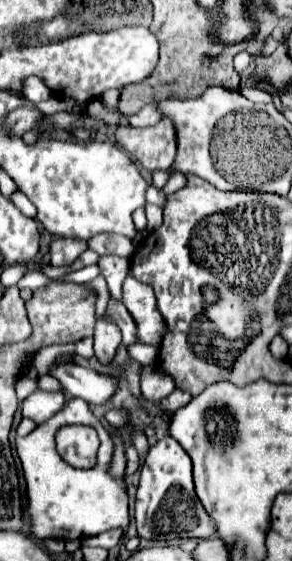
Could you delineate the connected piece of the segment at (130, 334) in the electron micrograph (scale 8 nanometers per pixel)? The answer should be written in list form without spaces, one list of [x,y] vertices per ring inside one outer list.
[[[109,297],[105,315],[109,315],[109,317],[119,325],[119,329],[121,329],[121,333],[123,333],[123,343],[125,343],[125,345],[137,343],[137,337],[135,337],[135,321],[133,321],[133,317],[127,313],[127,309],[123,307],[123,303],[119,303],[117,299]]]

